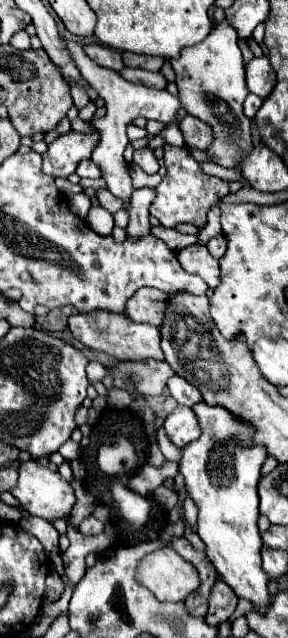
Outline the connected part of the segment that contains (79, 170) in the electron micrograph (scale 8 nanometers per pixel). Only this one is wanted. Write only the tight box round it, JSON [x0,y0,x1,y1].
[76,160,100,178]

